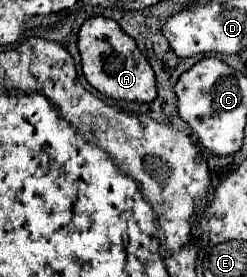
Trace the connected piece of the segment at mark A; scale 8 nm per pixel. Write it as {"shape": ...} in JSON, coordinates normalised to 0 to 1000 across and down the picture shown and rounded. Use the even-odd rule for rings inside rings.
{"shape":[[[377,58],[352,65],[320,108],[320,188],[328,188],[328,238],[352,296],[401,325],[409,339],[466,354],[466,361],[522,361],[522,368],[619,368],[628,332],[628,267],[595,224],[595,209],[563,188],[547,144],[506,123],[466,72]],[[498,173],[498,195],[474,188]]]}

